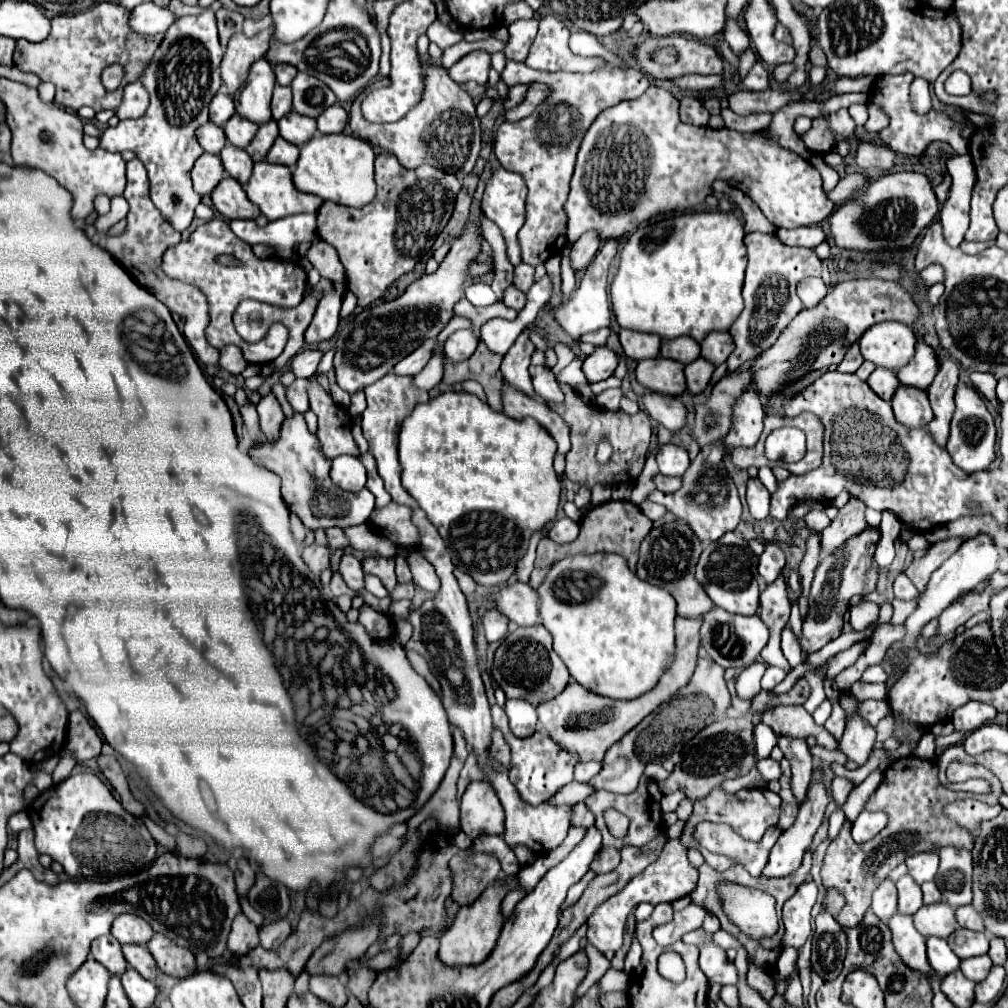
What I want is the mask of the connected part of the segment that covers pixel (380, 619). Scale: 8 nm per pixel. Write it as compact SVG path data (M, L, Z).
M370 605L360 607L360 617L358 617L358 621L366 627L366 631L370 633L370 637L374 637L374 639L378 639L378 641L392 639L392 635L394 635L392 621L390 621L384 613L378 613L376 609L372 609Z

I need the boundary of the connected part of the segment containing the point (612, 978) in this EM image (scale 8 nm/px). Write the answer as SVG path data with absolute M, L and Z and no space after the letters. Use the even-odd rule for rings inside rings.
M608 969L606 975L600 979L600 991L628 991L628 975L618 969Z

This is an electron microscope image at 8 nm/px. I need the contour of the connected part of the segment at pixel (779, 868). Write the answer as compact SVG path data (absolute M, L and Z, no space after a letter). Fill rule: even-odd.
M816 761L816 767L814 767L814 775L812 775L812 781L808 785L808 793L806 793L806 799L804 803L800 805L800 811L798 811L798 817L794 821L794 825L790 829L786 829L780 839L776 841L776 845L772 847L770 851L770 859L762 871L764 877L788 877L792 875L800 865L802 865L802 857L806 853L806 849L810 847L812 843L812 837L816 833L816 829L820 827L822 819L824 819L824 811L826 811L826 805L830 803L828 799L828 793L826 793L826 785L824 785L824 769L828 765L824 761Z

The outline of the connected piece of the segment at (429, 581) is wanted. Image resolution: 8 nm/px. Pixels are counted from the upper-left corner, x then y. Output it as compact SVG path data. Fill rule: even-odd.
M410 553L408 555L408 563L410 563L410 569L412 569L412 579L418 587L422 587L424 591L430 591L430 593L438 593L440 589L440 579L438 575L434 573L434 567L432 563L420 553Z

